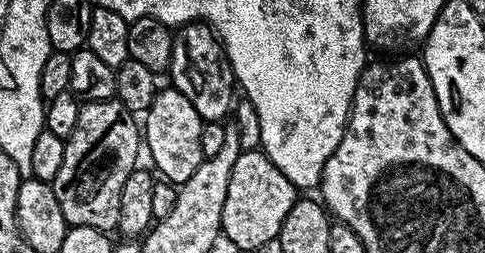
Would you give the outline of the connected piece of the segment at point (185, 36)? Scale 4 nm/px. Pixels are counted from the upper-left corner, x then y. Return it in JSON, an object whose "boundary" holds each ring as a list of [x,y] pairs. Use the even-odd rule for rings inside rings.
{"boundary":[[[204,22],[196,24],[180,25],[173,33],[173,45],[171,46],[171,62],[169,63],[169,71],[167,73],[168,79],[171,78],[172,87],[179,90],[179,94],[183,94],[183,98],[187,98],[187,102],[191,102],[191,106],[195,106],[195,110],[201,115],[202,121],[208,122],[210,120],[224,121],[230,115],[231,109],[235,104],[235,95],[233,96],[233,88],[235,92],[235,77],[233,75],[233,67],[229,64],[229,56],[225,52],[225,45],[217,39],[217,33]]]}

